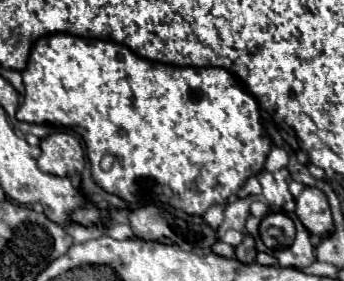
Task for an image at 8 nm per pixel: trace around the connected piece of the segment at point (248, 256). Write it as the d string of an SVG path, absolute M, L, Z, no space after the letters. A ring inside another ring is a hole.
M247 233L243 243L235 247L235 253L237 253L237 259L243 261L243 263L253 263L257 259L257 247L255 247L255 239Z

